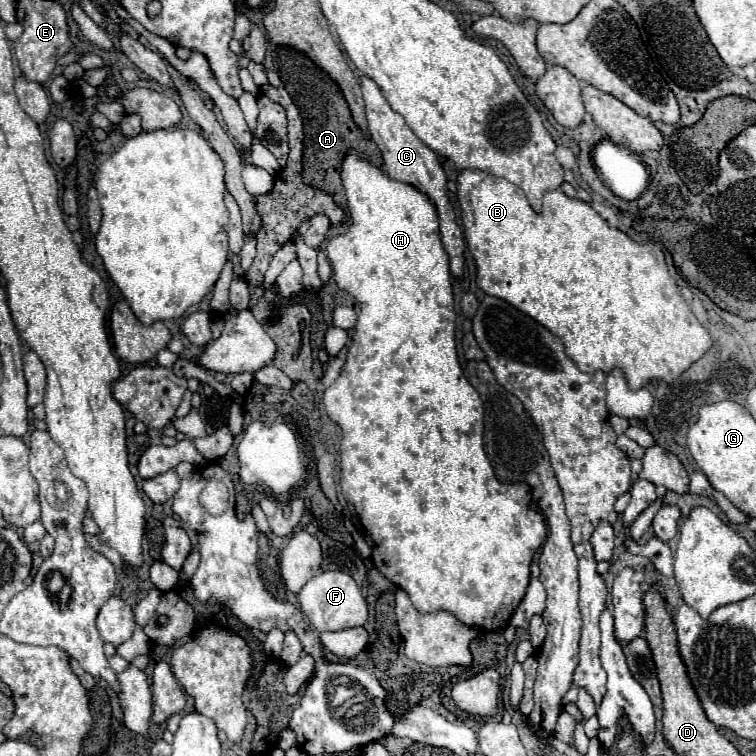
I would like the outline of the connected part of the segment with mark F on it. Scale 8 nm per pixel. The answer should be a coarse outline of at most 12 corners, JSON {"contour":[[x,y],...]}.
{"contour":[[320,572],[298,594],[316,632],[364,626],[368,604],[344,572]]}

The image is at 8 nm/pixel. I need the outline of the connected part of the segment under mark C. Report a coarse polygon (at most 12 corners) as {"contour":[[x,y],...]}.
{"contour":[[362,76],[372,140],[392,180],[434,204],[450,272],[464,280],[466,240],[450,204],[446,174]]}

